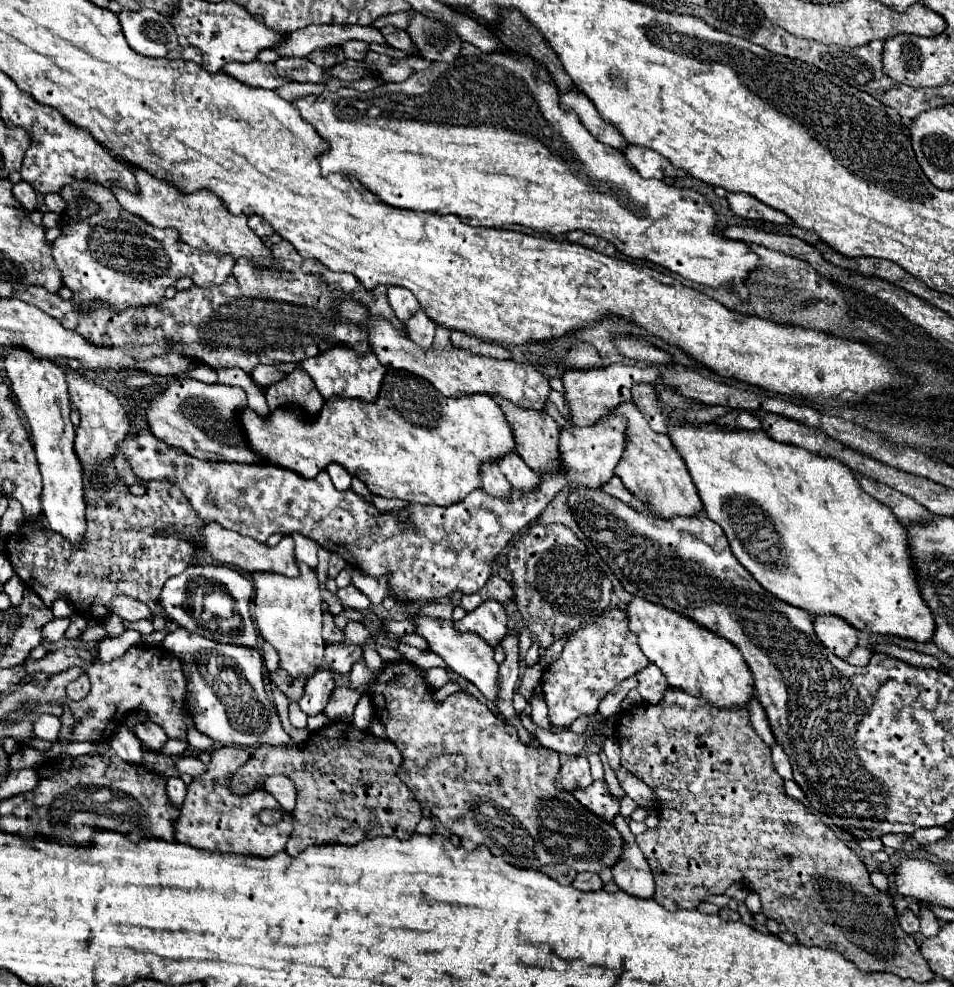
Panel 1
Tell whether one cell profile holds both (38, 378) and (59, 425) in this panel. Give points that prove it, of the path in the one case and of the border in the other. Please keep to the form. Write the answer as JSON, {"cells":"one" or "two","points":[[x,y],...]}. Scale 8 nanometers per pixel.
{"cells":"one","points":[[34,396]]}

